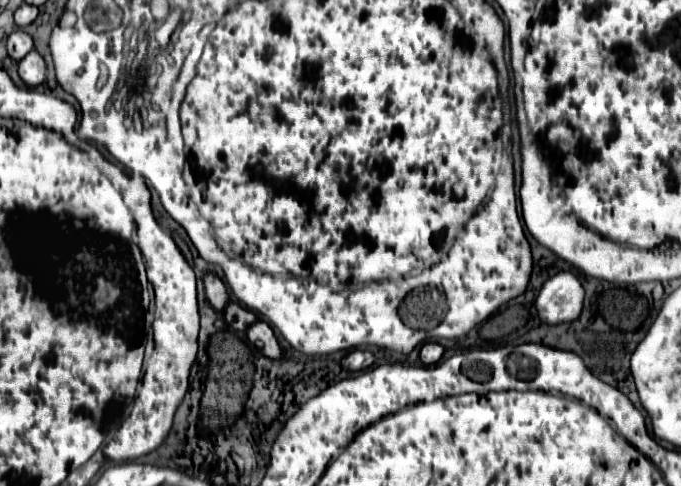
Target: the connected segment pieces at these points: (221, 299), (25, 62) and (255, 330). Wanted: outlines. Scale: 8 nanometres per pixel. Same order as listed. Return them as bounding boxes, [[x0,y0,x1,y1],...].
[[203,272,229,312],[19,50,47,86],[247,320,281,358]]

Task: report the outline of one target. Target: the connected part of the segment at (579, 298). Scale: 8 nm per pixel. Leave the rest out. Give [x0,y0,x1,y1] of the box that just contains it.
[537,272,583,324]

